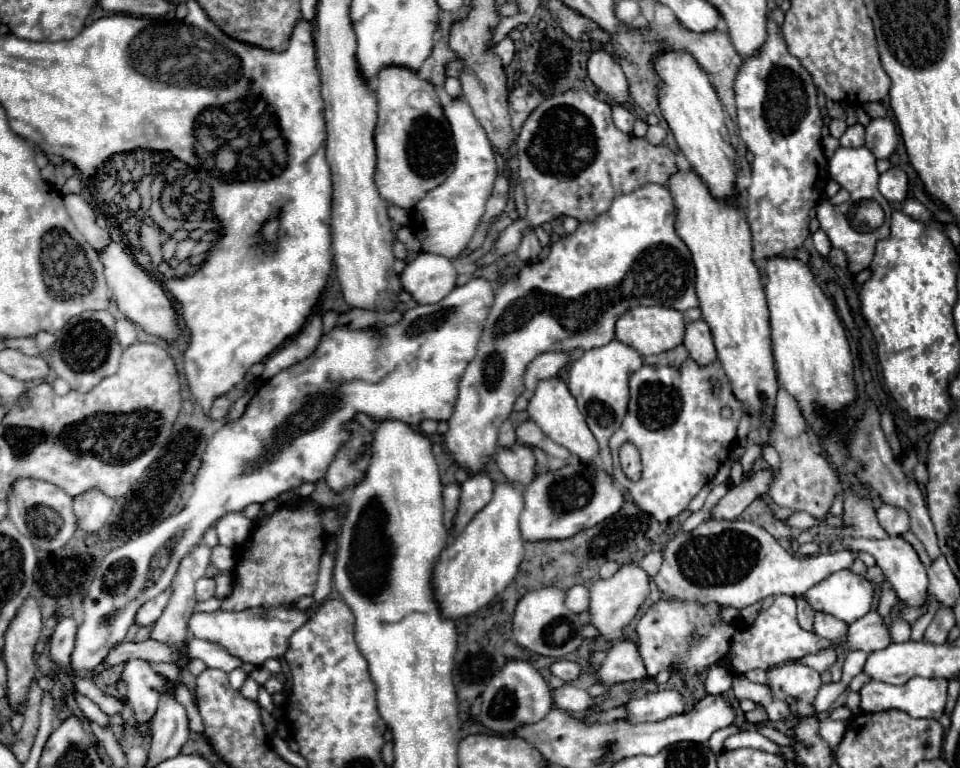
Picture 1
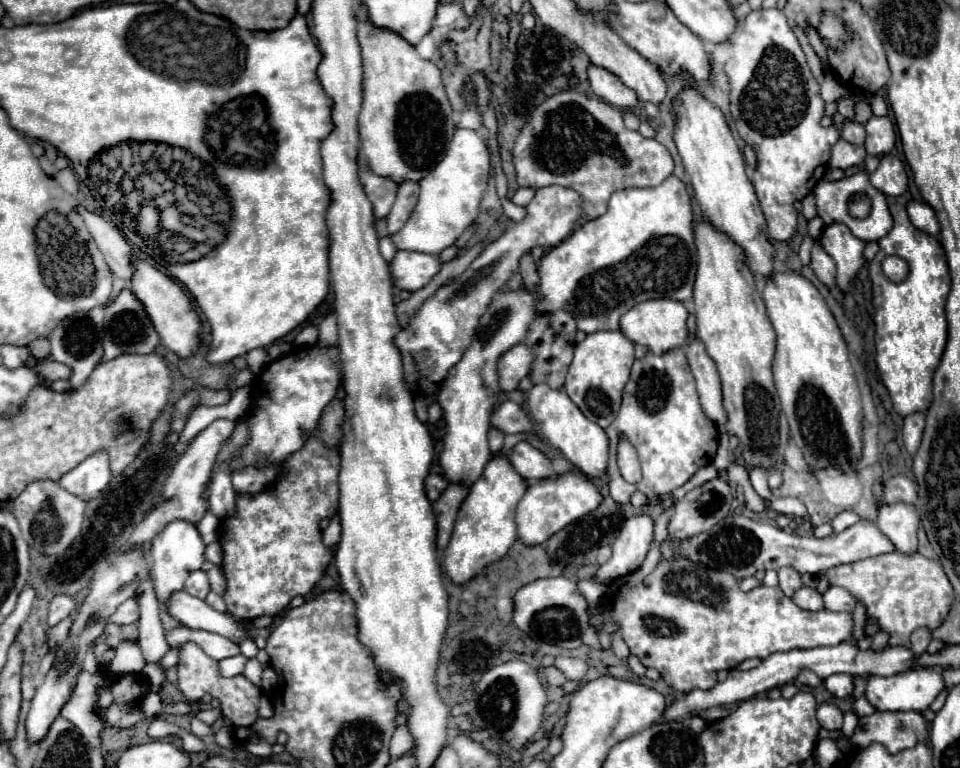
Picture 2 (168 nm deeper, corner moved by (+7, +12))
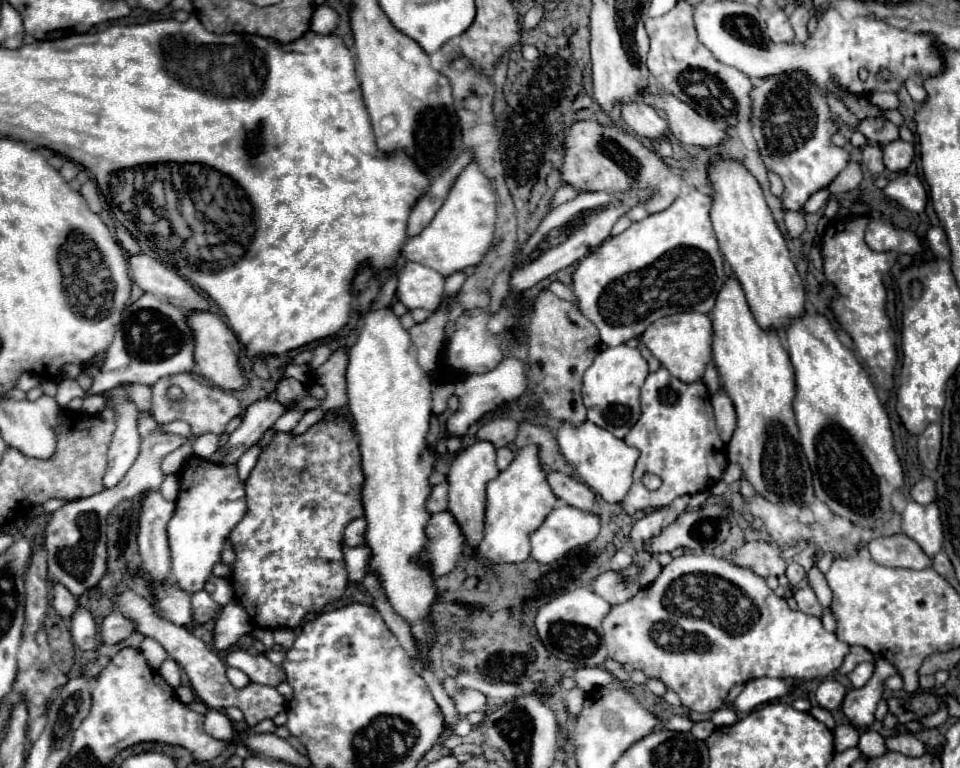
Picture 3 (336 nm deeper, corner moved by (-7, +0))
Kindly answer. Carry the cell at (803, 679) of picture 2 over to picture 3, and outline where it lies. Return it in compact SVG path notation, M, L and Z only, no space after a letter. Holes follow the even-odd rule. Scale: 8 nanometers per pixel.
M822 680L816 690L816 700L822 708L834 710L842 704L844 694L846 694L846 688L838 680Z

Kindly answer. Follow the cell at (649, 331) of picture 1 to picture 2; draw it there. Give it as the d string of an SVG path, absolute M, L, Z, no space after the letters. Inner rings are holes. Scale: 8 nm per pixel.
M672 298L646 300L646 302L640 302L634 308L630 308L620 318L620 330L628 340L642 344L642 346L648 346L654 354L664 354L664 352L678 348L678 346L684 346L684 342L688 342L686 318L688 318L688 310L678 300L672 300Z

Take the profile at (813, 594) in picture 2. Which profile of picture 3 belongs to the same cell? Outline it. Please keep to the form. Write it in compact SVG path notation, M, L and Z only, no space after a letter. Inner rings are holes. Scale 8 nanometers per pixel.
M812 588L796 590L796 602L798 602L798 610L804 612L804 614L810 614L810 616L820 616L822 614L822 606L818 604Z

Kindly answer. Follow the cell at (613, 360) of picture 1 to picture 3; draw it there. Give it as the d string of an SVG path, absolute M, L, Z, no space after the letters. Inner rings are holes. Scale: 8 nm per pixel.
M626 344L604 348L598 352L594 364L584 372L582 398L588 408L588 420L596 426L612 432L616 438L624 438L640 416L640 388L648 376L648 362L638 348Z

